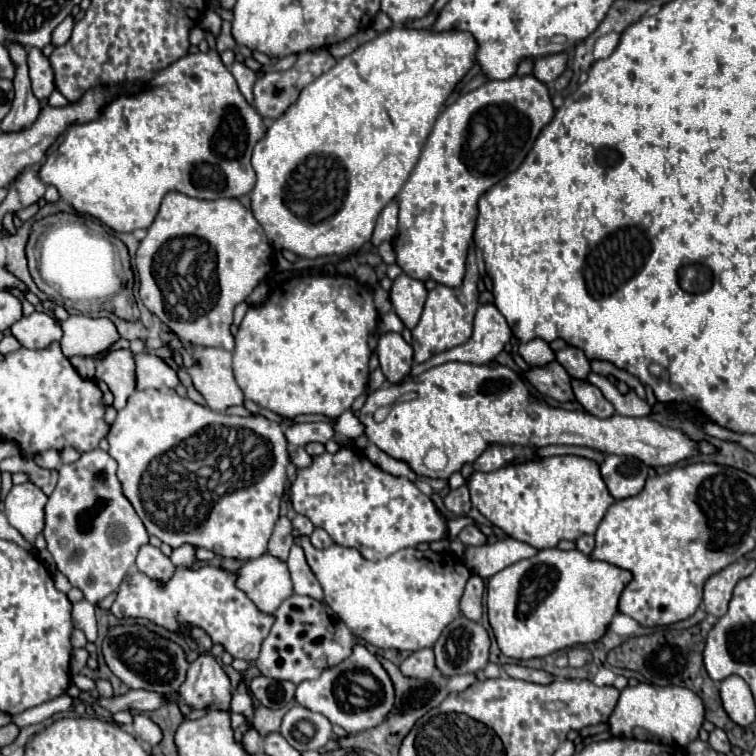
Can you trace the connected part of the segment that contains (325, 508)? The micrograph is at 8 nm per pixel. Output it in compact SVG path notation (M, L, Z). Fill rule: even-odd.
M342 448L336 454L324 452L320 456L314 456L310 468L298 470L296 482L290 488L290 502L294 510L302 516L308 516L316 528L324 528L338 546L368 550L370 560L386 558L402 548L416 546L420 542L434 542L448 538L446 520L438 514L430 496L422 494L408 478L392 476L374 466L364 454L352 452L348 448Z

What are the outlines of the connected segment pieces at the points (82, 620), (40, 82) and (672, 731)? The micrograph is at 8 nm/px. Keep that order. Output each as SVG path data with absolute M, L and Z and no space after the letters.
M82 600L82 602L76 602L74 608L72 608L72 618L74 618L74 626L80 628L88 642L94 642L96 636L98 636L98 630L96 630L96 616L94 616L94 604Z
M30 48L28 74L30 74L30 82L32 82L32 92L38 100L44 100L54 92L52 66L50 66L48 58L38 48Z
M650 684L626 686L620 694L620 700L614 712L608 718L610 734L638 740L674 740L678 746L686 746L698 738L698 730L704 722L704 704L702 700L682 686L654 688Z

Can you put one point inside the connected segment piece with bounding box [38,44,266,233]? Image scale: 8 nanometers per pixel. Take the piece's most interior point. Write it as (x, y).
(189, 130)

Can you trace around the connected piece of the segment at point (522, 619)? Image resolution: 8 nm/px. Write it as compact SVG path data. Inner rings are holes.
M540 550L528 560L506 566L488 580L488 622L504 656L528 660L552 652L596 642L618 612L618 600L632 580L628 570L590 560L580 550Z

